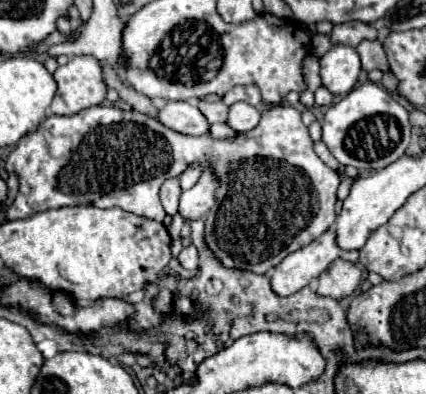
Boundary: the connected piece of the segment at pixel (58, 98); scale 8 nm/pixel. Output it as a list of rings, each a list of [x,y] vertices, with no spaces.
[[[77,55],[53,73],[57,93],[49,107],[53,115],[75,115],[87,107],[101,105],[107,95],[101,65],[91,55]]]

